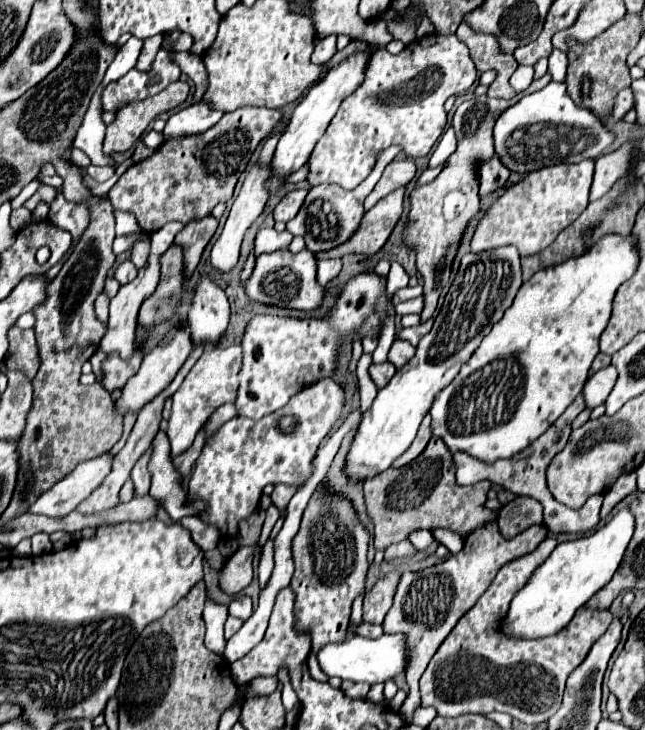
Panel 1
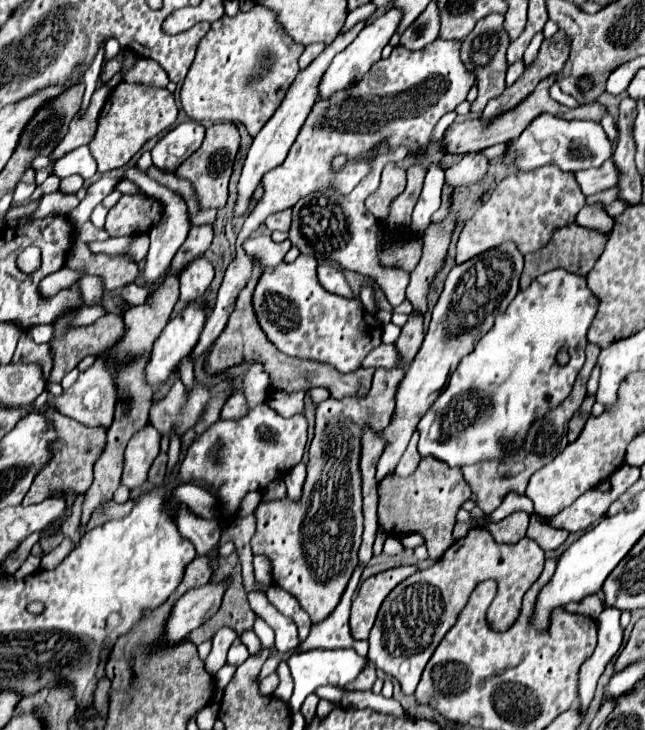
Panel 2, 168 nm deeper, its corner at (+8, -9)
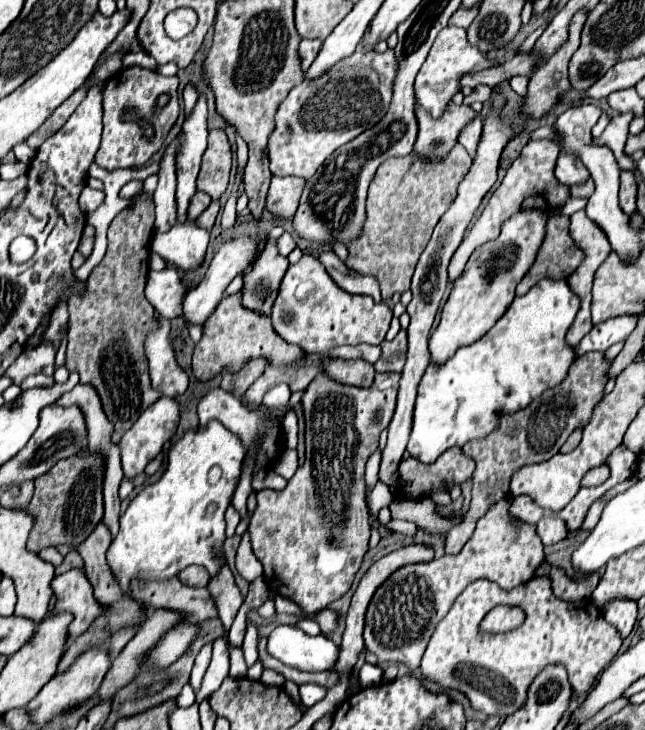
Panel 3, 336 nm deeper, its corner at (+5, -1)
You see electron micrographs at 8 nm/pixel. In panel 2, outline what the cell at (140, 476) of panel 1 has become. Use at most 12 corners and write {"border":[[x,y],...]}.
{"border":[[149,424],[127,444],[121,484],[147,482],[161,434]]}

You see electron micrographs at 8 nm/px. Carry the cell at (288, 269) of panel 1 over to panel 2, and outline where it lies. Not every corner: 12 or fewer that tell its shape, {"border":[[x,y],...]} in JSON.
{"border":[[303,254],[263,270],[255,316],[287,356],[355,372],[381,344]]}

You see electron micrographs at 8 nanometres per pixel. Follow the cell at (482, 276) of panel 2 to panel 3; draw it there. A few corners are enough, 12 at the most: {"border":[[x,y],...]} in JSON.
{"border":[[520,210],[470,256],[430,336],[432,362],[480,340],[514,300],[548,214]]}

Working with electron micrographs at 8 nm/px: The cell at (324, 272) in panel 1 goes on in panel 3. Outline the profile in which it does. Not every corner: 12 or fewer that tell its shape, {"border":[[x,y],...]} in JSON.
{"border":[[332,252],[318,260],[330,278],[350,294],[368,294],[380,302],[374,276],[350,272]]}

